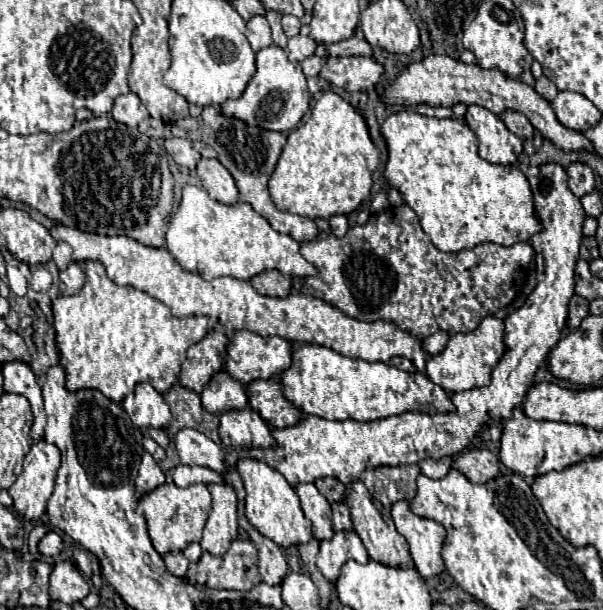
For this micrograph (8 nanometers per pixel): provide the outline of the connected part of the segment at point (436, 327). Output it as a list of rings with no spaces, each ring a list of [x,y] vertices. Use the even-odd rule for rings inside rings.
[[[408,205],[390,207],[380,215],[372,215],[366,225],[354,225],[342,239],[332,233],[320,233],[314,241],[306,241],[300,249],[306,261],[318,267],[316,277],[294,279],[294,289],[306,295],[320,297],[346,315],[360,321],[392,321],[402,331],[424,339],[436,331],[456,331],[468,333],[474,331],[480,321],[488,315],[494,315],[498,309],[512,303],[518,295],[518,287],[526,281],[528,265],[532,261],[534,249],[530,243],[516,243],[502,247],[496,243],[482,243],[470,251],[442,253],[438,251],[428,235],[422,231],[416,213]]]

